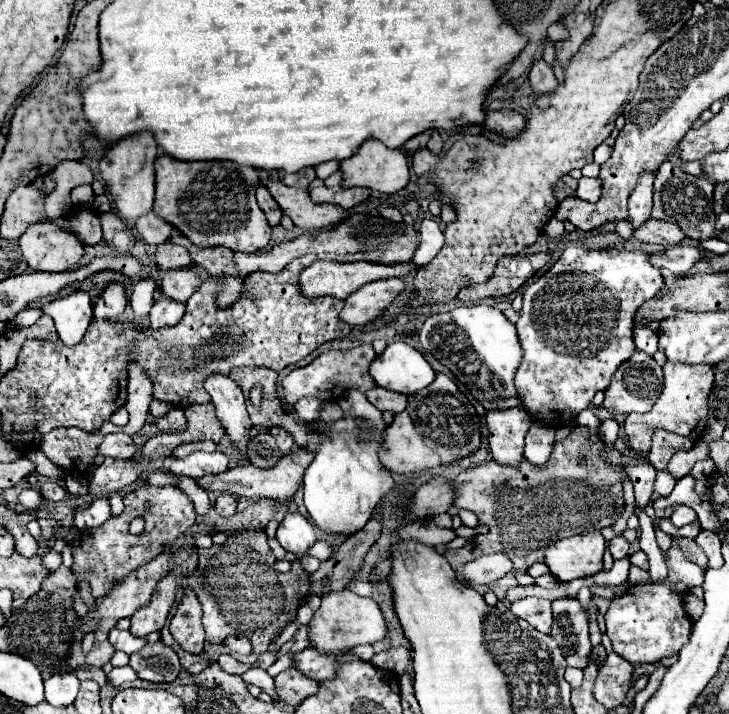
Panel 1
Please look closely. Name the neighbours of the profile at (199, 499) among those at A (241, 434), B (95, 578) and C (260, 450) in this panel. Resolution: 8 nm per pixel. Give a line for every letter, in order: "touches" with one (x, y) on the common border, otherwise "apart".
A: apart
B: touches (187, 497)
C: apart

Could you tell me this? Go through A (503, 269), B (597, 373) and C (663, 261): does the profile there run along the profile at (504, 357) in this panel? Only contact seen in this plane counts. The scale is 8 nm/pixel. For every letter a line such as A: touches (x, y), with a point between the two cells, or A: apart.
A: touches (474, 302)
B: touches (517, 364)
C: apart

